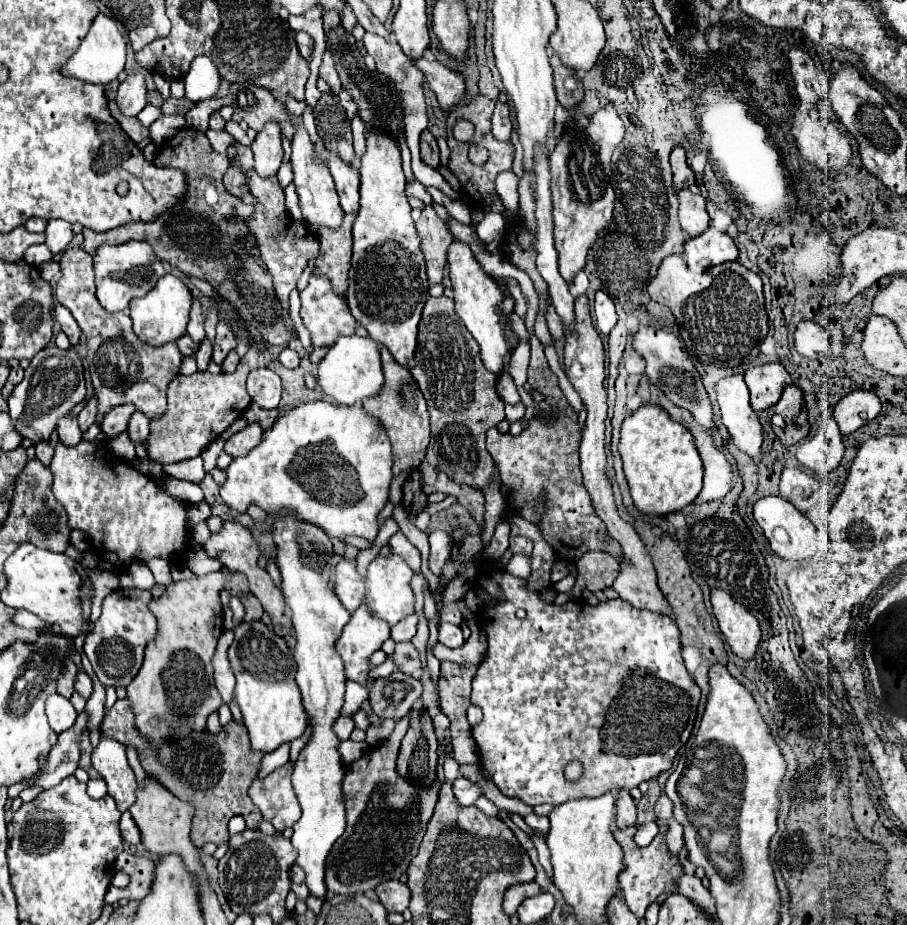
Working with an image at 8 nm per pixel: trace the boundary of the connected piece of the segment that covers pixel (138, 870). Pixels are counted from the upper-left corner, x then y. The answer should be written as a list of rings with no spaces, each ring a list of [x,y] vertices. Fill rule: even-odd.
[[[122,852],[116,858],[116,870],[130,872],[130,884],[126,888],[108,891],[104,899],[105,904],[114,904],[124,898],[140,900],[146,894],[150,894],[148,890],[152,888],[150,884],[154,882],[152,878],[154,878],[154,870],[156,870],[156,864],[150,858],[138,858],[138,856]]]

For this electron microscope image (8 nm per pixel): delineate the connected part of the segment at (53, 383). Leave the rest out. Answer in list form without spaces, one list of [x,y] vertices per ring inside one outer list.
[[[46,346],[32,358],[32,364],[26,368],[24,380],[14,388],[12,396],[8,398],[10,418],[22,438],[30,438],[34,440],[34,444],[38,444],[40,440],[48,440],[58,420],[66,416],[84,398],[84,366],[78,352],[72,348],[60,350],[56,346]]]

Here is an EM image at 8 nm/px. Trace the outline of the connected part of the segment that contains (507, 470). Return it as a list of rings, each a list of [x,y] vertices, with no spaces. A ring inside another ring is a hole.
[[[530,336],[530,346],[532,346],[532,358],[528,368],[528,382],[542,396],[554,398],[558,402],[558,420],[551,421],[550,416],[543,411],[543,419],[539,421],[532,418],[528,430],[524,430],[520,436],[500,434],[496,428],[490,428],[486,432],[486,448],[490,456],[498,462],[501,483],[512,490],[508,514],[510,516],[520,514],[520,508],[524,504],[530,504],[538,500],[538,496],[542,496],[544,498],[542,538],[552,546],[554,554],[558,554],[568,562],[570,560],[576,562],[584,552],[602,550],[622,562],[624,556],[620,544],[610,536],[606,536],[606,540],[600,540],[598,534],[600,532],[606,534],[606,528],[602,520],[596,516],[596,510],[592,508],[592,498],[588,496],[588,490],[582,484],[582,474],[578,464],[578,444],[580,444],[578,412],[564,398],[558,386],[558,378],[550,370],[542,344],[536,336]]]

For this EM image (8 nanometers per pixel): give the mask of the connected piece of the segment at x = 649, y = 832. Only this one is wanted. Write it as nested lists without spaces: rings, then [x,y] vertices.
[[[650,820],[650,822],[644,822],[644,824],[638,828],[638,832],[636,832],[634,840],[636,840],[640,846],[648,846],[648,844],[652,842],[652,838],[654,838],[656,830],[658,830],[656,822],[652,822],[652,820]]]

